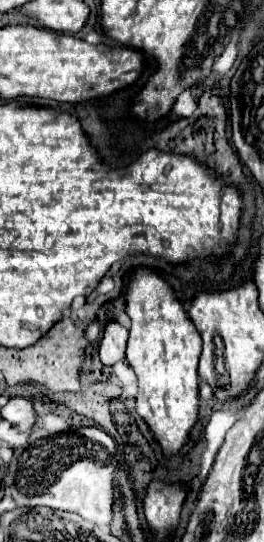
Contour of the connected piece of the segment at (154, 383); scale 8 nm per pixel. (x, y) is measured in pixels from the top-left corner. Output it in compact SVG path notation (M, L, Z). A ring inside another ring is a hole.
M146 268L136 270L128 284L126 314L132 320L130 340L128 330L120 322L108 322L100 342L100 362L104 366L114 366L116 362L124 362L124 358L128 360L138 380L136 412L148 424L162 454L170 458L180 454L198 422L198 360L202 354L202 338L194 332L194 324L176 300L170 284Z

